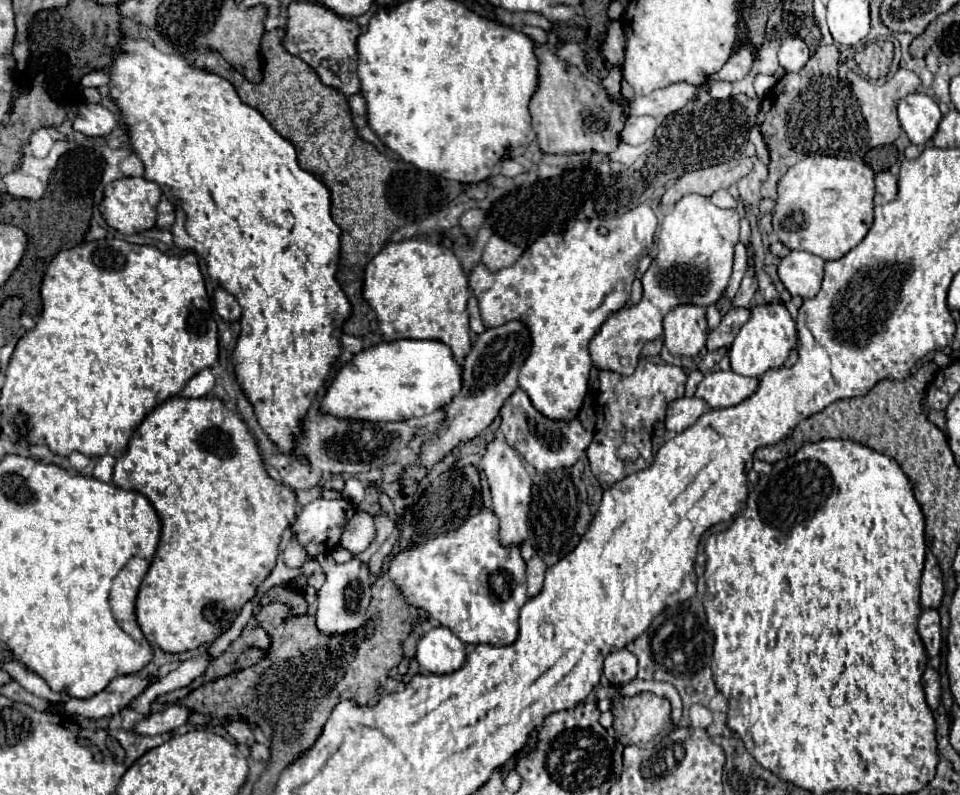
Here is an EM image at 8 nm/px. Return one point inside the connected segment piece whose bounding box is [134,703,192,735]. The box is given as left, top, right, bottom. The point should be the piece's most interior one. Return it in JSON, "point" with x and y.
{"point":[165,721]}

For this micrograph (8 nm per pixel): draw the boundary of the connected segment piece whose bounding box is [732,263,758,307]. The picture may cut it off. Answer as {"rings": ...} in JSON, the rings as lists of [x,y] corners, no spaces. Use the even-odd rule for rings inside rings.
{"rings":[[[748,263],[748,267],[746,267],[746,275],[744,275],[744,279],[742,279],[742,285],[740,285],[740,291],[736,293],[732,305],[736,305],[736,307],[738,307],[738,305],[740,305],[740,307],[746,307],[746,305],[754,299],[756,289],[758,289],[756,269],[754,269],[754,265]]]}

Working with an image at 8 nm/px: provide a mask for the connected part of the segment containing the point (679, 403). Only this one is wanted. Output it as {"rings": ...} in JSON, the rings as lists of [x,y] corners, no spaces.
{"rings":[[[680,397],[676,401],[672,401],[668,405],[668,413],[666,413],[666,429],[670,433],[682,433],[684,429],[688,429],[690,425],[694,425],[694,421],[698,421],[698,417],[702,413],[706,413],[710,407],[704,399],[698,397]]]}

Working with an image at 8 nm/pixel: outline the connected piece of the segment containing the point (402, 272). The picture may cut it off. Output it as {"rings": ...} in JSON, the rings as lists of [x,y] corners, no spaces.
{"rings":[[[416,235],[398,243],[388,243],[368,265],[364,277],[364,299],[376,311],[384,341],[396,339],[440,339],[450,345],[454,357],[462,361],[472,347],[466,305],[470,297],[468,275],[452,249],[428,243],[426,235]]]}

